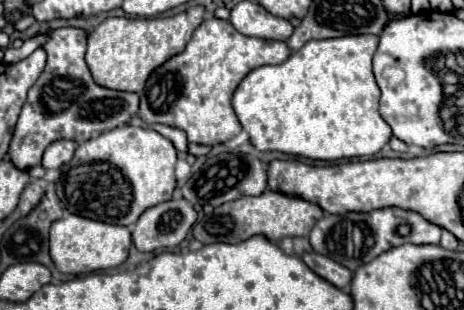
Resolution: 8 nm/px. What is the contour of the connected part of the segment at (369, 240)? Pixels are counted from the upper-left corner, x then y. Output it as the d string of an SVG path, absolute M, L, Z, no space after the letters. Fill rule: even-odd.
M387 207L387 209L377 209L367 215L363 213L345 213L345 215L325 215L321 217L311 235L311 247L313 251L331 257L333 261L341 263L343 267L355 271L359 265L373 261L377 255L387 251L389 247L397 247L403 243L413 243L413 245L437 245L439 243L441 229L429 221L425 221L421 215L413 211L405 211L399 207ZM399 225L409 225L409 235L399 235L397 227Z

